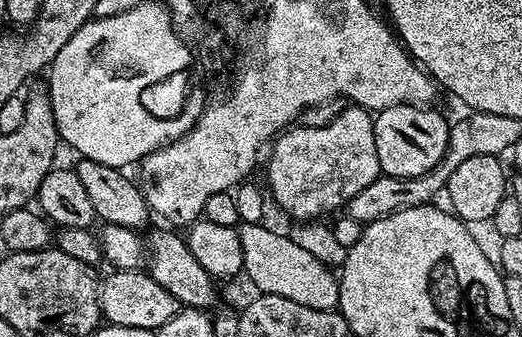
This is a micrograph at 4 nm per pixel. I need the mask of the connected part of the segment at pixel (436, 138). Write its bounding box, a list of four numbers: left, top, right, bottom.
[373,105,450,177]

